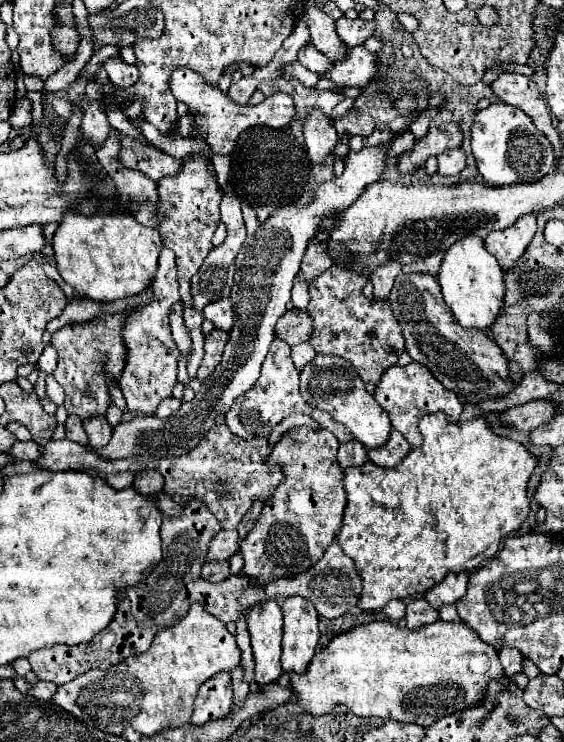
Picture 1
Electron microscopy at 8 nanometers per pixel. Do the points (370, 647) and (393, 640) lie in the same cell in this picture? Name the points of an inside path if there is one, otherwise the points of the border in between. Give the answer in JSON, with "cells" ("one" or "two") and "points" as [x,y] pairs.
{"cells":"one","points":[[380,644]]}

